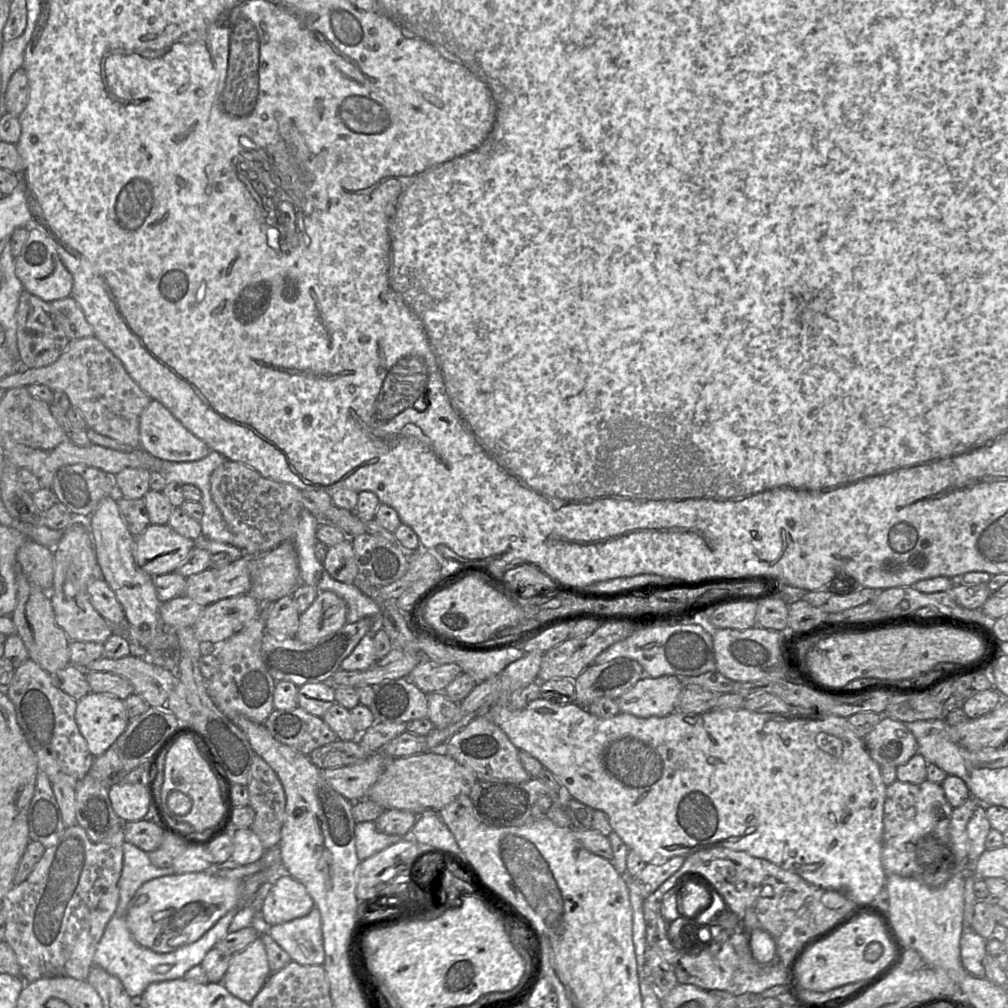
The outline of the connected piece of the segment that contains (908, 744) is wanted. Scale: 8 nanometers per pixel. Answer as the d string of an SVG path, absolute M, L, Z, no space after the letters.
M884 715L863 741L870 756L880 766L897 767L918 753L917 740L906 724Z

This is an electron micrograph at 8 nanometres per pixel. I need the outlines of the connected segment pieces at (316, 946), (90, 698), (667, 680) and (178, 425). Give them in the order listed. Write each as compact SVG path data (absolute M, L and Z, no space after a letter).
M318 908L304 917L273 925L269 934L301 965L323 965L325 960L321 915Z
M91 691L77 702L75 721L90 752L97 757L124 732L130 719L122 699Z
M675 675L644 677L618 698L620 712L640 718L665 717L676 711L683 688Z
M152 399L140 417L140 448L162 460L191 462L206 457L211 448L190 432L162 403Z

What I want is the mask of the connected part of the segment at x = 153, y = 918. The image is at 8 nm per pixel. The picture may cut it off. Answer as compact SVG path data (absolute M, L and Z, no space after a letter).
M202 872L158 877L145 882L132 898L126 915L134 940L157 953L170 953L200 939L227 912L240 906L242 880Z

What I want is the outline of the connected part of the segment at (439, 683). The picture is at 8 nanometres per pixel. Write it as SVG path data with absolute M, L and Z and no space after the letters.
M422 660L407 677L422 692L444 692L445 688L463 670L457 664L438 664L430 660Z

